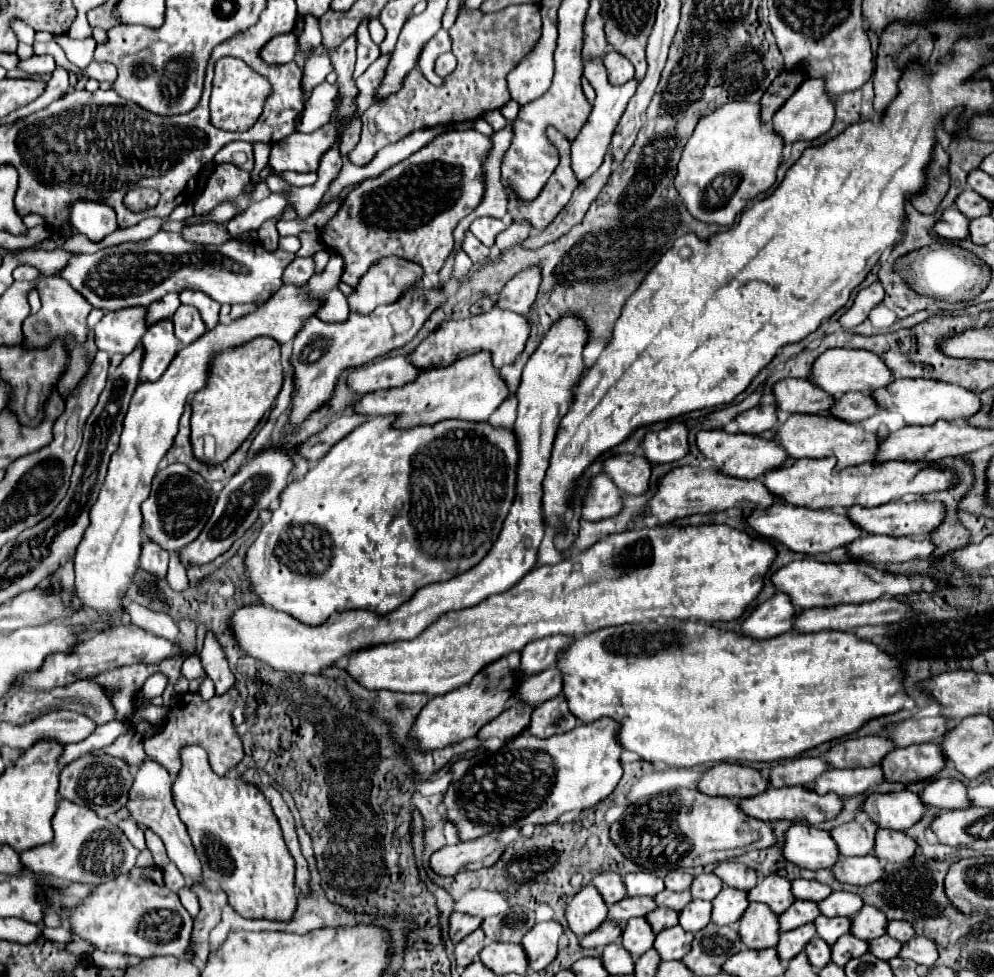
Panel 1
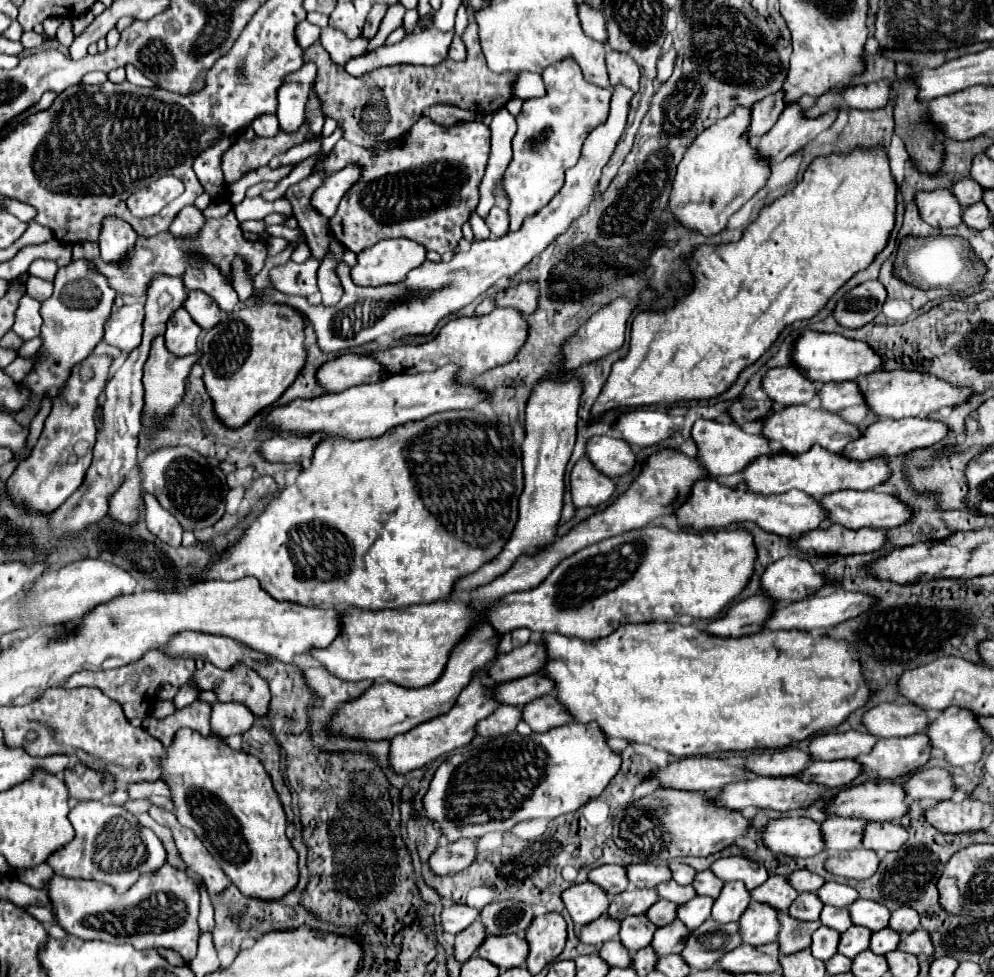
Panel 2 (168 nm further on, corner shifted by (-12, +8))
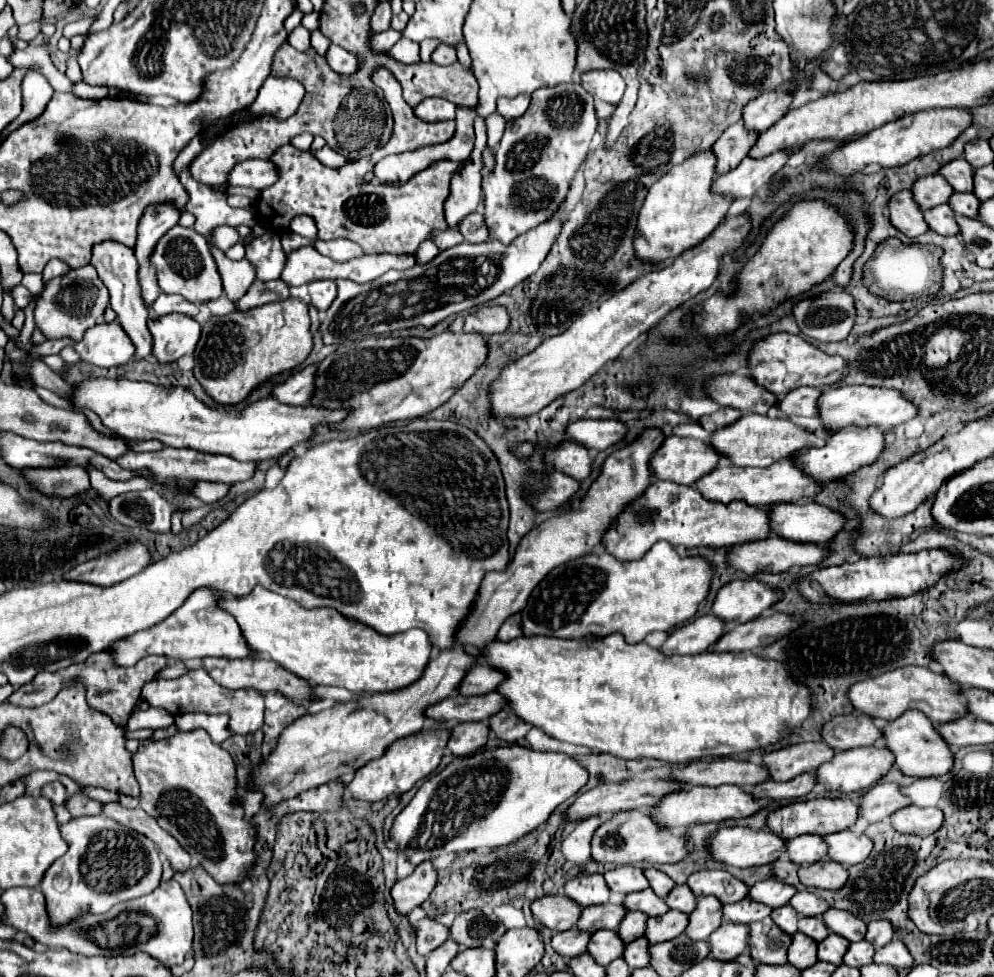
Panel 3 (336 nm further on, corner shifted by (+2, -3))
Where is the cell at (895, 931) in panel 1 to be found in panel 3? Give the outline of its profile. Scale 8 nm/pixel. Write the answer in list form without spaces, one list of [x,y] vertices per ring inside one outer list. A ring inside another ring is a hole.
[[[876,920],[868,924],[868,932],[866,932],[866,940],[874,946],[880,948],[884,944],[888,944],[894,938],[894,930],[892,924],[888,920]]]

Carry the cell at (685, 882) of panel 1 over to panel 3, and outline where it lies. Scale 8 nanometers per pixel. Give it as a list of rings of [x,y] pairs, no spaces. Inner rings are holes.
[[[648,868],[648,870],[644,870],[644,876],[648,878],[650,888],[654,890],[654,894],[656,894],[658,898],[666,898],[668,892],[674,888],[674,880],[672,880],[670,876],[666,876],[664,872],[656,870],[656,868]]]

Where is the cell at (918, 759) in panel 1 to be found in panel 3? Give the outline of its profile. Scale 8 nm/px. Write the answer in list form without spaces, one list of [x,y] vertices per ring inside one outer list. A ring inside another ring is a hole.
[[[866,746],[836,752],[832,760],[822,764],[816,772],[826,790],[860,792],[876,784],[894,764],[894,756],[884,746]]]

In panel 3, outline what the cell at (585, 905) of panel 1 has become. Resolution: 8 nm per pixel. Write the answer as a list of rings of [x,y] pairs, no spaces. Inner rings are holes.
[[[560,892],[536,898],[530,904],[530,910],[532,910],[532,916],[552,932],[570,930],[582,912],[582,908],[574,904],[574,900],[570,900],[568,896],[562,896]]]

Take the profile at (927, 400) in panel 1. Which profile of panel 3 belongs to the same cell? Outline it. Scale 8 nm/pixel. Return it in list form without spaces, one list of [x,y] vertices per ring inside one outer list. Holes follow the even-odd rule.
[[[840,386],[822,392],[818,398],[818,416],[824,430],[842,430],[846,426],[898,426],[916,416],[916,406],[906,402],[898,390],[874,388],[874,386]]]

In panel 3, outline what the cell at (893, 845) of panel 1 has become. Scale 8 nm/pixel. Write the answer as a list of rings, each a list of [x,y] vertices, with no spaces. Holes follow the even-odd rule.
[[[842,830],[830,836],[824,836],[828,846],[828,858],[840,864],[858,864],[870,854],[870,840],[866,834],[854,834],[852,830]]]

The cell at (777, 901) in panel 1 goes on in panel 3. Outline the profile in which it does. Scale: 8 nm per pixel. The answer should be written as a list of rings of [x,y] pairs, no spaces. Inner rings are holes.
[[[748,898],[724,906],[724,918],[730,920],[730,922],[740,922],[740,924],[750,924],[750,922],[756,922],[756,920],[764,920],[770,912],[772,912],[770,906],[758,904],[758,902],[748,900]]]

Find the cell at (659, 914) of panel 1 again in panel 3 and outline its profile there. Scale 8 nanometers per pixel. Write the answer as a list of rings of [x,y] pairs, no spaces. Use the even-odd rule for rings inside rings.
[[[626,912],[626,916],[618,926],[618,936],[624,944],[628,944],[630,940],[642,936],[644,930],[646,930],[646,916],[642,916],[642,912]]]

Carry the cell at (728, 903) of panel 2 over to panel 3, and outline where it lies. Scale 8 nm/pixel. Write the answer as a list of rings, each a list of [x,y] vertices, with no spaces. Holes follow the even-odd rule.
[[[702,896],[694,912],[688,916],[686,936],[692,940],[708,940],[708,936],[722,924],[722,904],[714,896]]]

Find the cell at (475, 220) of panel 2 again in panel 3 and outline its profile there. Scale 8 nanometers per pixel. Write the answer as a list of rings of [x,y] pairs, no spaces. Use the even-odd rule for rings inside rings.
[[[480,116],[474,122],[474,130],[476,130],[474,150],[470,152],[462,168],[452,176],[450,196],[446,198],[446,204],[444,204],[446,220],[452,228],[458,226],[458,220],[462,220],[462,216],[474,212],[482,200],[480,182],[482,182],[482,170],[484,170],[482,152],[486,148],[486,124]]]

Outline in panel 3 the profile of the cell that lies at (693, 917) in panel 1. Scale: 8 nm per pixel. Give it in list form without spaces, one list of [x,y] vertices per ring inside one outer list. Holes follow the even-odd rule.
[[[668,910],[662,916],[648,918],[644,938],[650,944],[658,944],[662,940],[672,940],[674,936],[680,936],[684,932],[686,920],[688,920],[688,914],[678,912],[678,910]]]

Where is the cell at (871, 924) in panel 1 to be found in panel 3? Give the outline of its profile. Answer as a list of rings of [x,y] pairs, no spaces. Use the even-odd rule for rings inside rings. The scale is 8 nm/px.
[[[828,908],[824,914],[824,924],[830,932],[838,934],[838,936],[844,936],[848,942],[858,942],[858,940],[864,940],[864,934],[866,934],[866,924],[856,918],[854,914],[846,912],[846,910],[836,910],[836,908]]]

